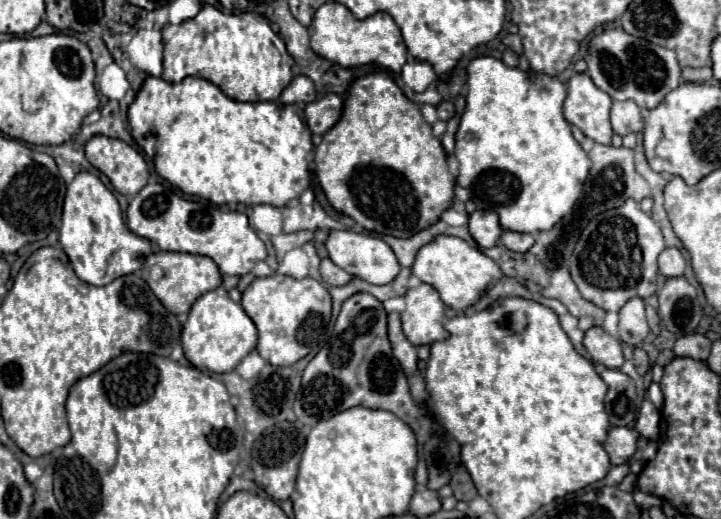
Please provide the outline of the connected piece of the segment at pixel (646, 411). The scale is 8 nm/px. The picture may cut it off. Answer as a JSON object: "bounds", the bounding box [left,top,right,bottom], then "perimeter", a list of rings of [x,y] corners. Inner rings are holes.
{"bounds":[634,400,660,440],"perimeter":[[[644,400],[634,430],[648,440],[658,440],[658,424],[660,424],[660,412],[654,408],[650,400]]]}

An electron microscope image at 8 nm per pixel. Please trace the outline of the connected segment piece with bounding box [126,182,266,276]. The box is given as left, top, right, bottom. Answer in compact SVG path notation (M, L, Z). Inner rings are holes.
M158 182L146 184L128 206L128 228L152 242L162 250L202 254L212 258L224 276L244 276L252 272L258 260L266 258L266 246L250 228L248 216L242 212L224 212L212 204L190 200L174 194Z

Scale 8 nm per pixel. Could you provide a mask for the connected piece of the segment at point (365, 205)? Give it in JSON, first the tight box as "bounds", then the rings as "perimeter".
{"bounds":[314,72,454,236],"perimeter":[[[384,72],[352,84],[342,118],[324,134],[314,164],[328,202],[378,234],[414,236],[436,224],[454,200],[454,178],[442,142],[432,134],[418,106]]]}

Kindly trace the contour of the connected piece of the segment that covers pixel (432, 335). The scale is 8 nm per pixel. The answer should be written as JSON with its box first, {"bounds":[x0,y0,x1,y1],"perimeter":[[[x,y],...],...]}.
{"bounds":[402,284,446,346],"perimeter":[[[420,284],[404,294],[406,310],[402,314],[402,328],[414,346],[446,340],[444,304],[430,284]]]}

